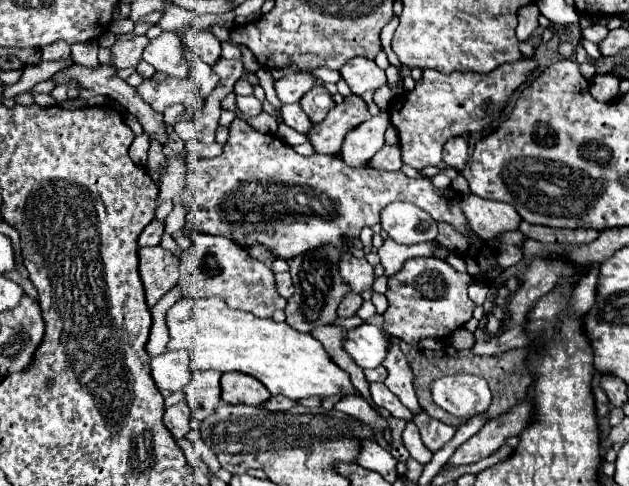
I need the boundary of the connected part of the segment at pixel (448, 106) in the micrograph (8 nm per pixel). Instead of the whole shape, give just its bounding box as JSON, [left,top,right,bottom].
[388,58,536,170]

